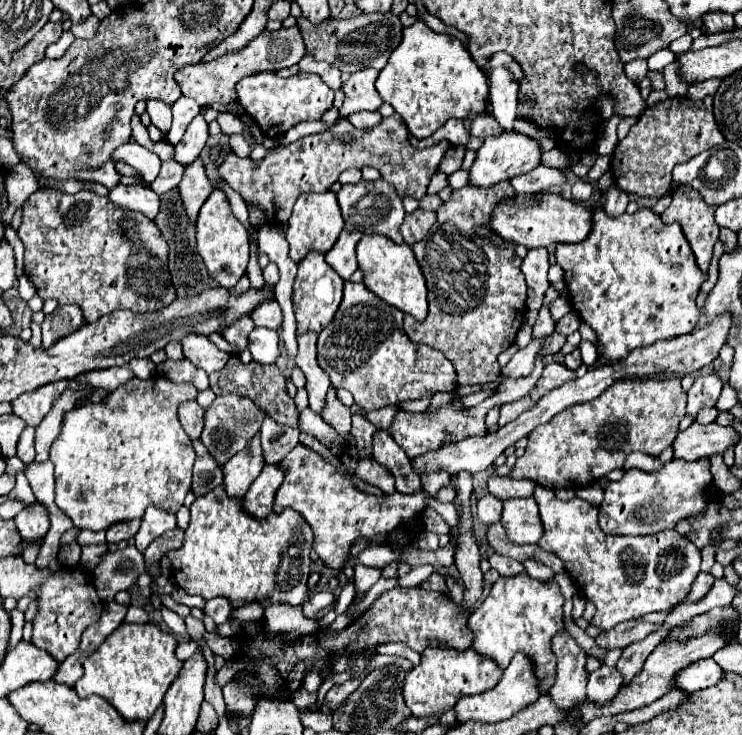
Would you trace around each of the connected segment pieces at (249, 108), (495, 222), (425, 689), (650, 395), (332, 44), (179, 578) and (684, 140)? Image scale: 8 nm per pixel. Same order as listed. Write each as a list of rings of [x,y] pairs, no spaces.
[[[298,72],[290,78],[280,78],[276,74],[256,74],[238,82],[238,102],[248,116],[258,124],[258,128],[268,138],[284,136],[292,126],[304,120],[320,120],[322,114],[332,106],[334,90],[328,88],[318,74]]]
[[[522,194],[516,196],[516,200],[500,202],[492,214],[490,226],[504,240],[522,244],[528,250],[538,246],[546,248],[550,244],[576,244],[586,240],[592,230],[592,206],[566,200],[558,194]]]
[[[426,648],[422,652],[420,664],[414,666],[410,672],[406,672],[402,696],[414,716],[444,714],[446,710],[454,708],[454,704],[462,696],[472,696],[472,694],[486,692],[488,688],[494,688],[500,676],[502,676],[500,666],[488,660],[488,656],[480,656],[472,648],[464,652],[452,648]]]
[[[636,378],[636,380],[618,380],[596,400],[586,404],[576,404],[566,408],[562,414],[554,416],[548,424],[536,426],[528,436],[528,446],[522,458],[516,460],[512,478],[528,478],[544,488],[568,488],[578,490],[594,480],[600,480],[604,474],[622,468],[624,460],[632,452],[644,452],[658,456],[664,448],[672,444],[678,432],[678,424],[686,414],[686,392],[680,388],[680,378]]]
[[[374,12],[374,14],[364,14],[358,18],[348,18],[348,20],[330,18],[318,26],[312,26],[308,20],[300,18],[298,28],[302,30],[308,54],[312,54],[316,60],[324,60],[332,64],[336,62],[336,68],[350,74],[366,66],[382,70],[388,64],[392,50],[402,40],[402,22],[392,12],[386,12],[386,14]]]
[[[222,486],[210,490],[206,496],[196,498],[190,506],[190,526],[184,532],[184,544],[178,550],[168,552],[172,560],[172,572],[176,584],[188,594],[198,594],[204,600],[214,596],[228,598],[232,608],[246,606],[250,602],[268,608],[272,604],[298,606],[306,598],[306,582],[310,574],[310,550],[312,550],[312,530],[304,524],[304,518],[286,508],[282,514],[270,514],[264,520],[256,520],[242,510],[242,500],[230,498]]]
[[[678,96],[666,98],[664,102],[646,108],[638,116],[630,134],[618,142],[612,154],[610,172],[616,186],[620,186],[624,192],[644,198],[662,198],[672,188],[672,168],[676,164],[682,164],[704,150],[720,146],[722,142],[724,136],[720,134],[712,114],[712,96],[706,96],[698,102]]]

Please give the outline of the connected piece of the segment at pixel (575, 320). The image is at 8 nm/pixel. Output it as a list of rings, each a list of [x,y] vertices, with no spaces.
[[[574,312],[566,314],[564,318],[560,318],[560,320],[556,322],[556,330],[562,332],[562,334],[566,334],[566,336],[572,334],[572,332],[576,332],[578,326],[580,326],[580,318],[578,318]]]

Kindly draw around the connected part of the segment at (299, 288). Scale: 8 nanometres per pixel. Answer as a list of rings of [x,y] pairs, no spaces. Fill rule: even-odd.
[[[308,252],[308,256],[298,264],[298,274],[294,280],[294,290],[292,290],[294,314],[296,314],[296,322],[298,322],[296,334],[320,332],[336,314],[338,304],[342,300],[342,288],[344,288],[344,280],[326,264],[324,254]]]

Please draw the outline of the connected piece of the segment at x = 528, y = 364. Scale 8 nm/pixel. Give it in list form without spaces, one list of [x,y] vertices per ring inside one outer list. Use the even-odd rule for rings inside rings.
[[[536,340],[532,344],[528,344],[526,348],[520,348],[512,360],[502,368],[502,378],[522,378],[522,376],[530,376],[534,370],[534,356],[540,352],[542,340]]]

